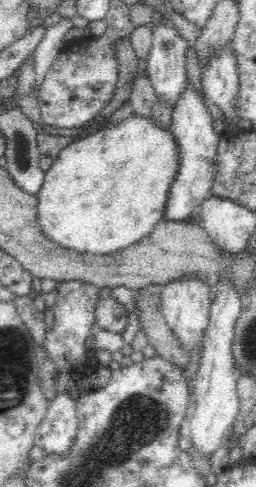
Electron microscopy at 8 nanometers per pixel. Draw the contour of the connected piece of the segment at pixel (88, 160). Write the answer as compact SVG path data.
M133 114L128 118L117 122L115 125L104 127L85 136L72 141L66 148L63 148L53 159L50 168L45 172L42 186L35 194L37 198L38 221L40 221L41 232L48 239L54 241L62 248L68 248L75 252L88 253L92 255L106 255L127 248L138 240L144 239L154 229L154 226L164 218L166 203L168 200L171 182L175 179L179 167L179 152L170 128L162 128L156 124L151 116L138 116Z

